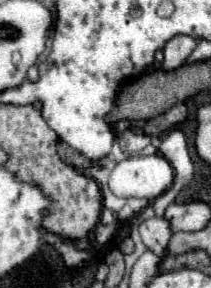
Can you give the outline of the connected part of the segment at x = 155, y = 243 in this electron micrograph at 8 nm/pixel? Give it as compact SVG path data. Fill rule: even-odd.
M152 217L152 219L146 219L140 223L140 237L144 241L144 245L154 251L156 255L162 255L168 241L170 241L170 223L166 219L158 219L158 217Z

